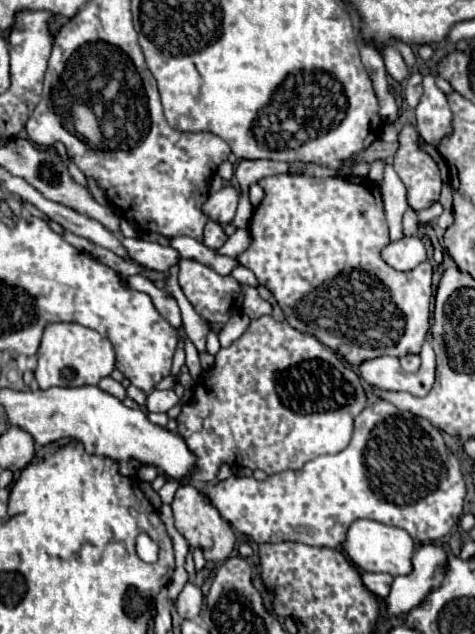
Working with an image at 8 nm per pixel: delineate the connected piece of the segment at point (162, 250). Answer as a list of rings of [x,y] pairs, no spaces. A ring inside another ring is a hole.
[[[123,238],[121,242],[129,250],[129,256],[149,270],[167,272],[181,260],[179,252],[173,246],[161,246],[157,242],[147,242],[141,238]]]

